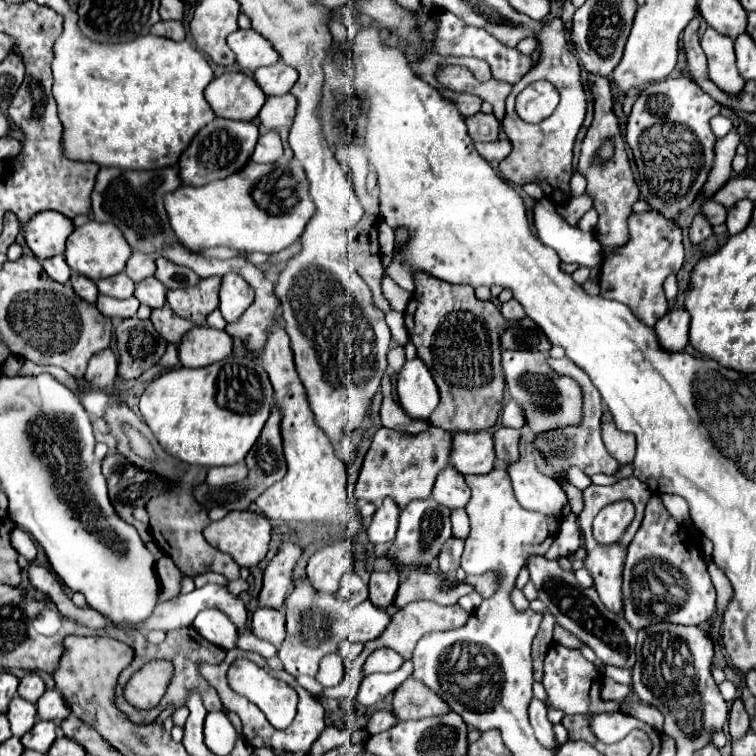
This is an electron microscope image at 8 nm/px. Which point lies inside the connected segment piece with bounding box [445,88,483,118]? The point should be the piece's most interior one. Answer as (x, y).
(468, 104)

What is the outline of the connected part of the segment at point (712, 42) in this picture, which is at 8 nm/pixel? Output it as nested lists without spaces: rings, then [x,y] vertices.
[[[707,28],[701,36],[701,48],[709,62],[709,78],[729,96],[737,96],[745,84],[735,68],[733,38]]]

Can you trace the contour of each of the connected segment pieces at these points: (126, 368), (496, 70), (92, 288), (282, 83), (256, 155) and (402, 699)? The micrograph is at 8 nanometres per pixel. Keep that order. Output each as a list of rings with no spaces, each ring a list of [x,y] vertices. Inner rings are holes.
[[[137,316],[123,320],[115,328],[119,350],[119,380],[133,380],[147,368],[157,364],[165,354],[167,342],[151,328],[151,320],[139,320]]]
[[[435,8],[433,16],[435,16],[435,22],[437,22],[437,30],[435,30],[433,46],[431,46],[435,54],[439,54],[439,56],[473,56],[473,58],[481,58],[491,66],[491,72],[493,72],[495,80],[503,80],[503,82],[509,82],[509,84],[515,84],[517,80],[523,78],[523,74],[527,74],[533,68],[533,58],[531,56],[525,56],[517,48],[509,48],[509,46],[501,44],[487,30],[465,28],[459,20],[455,24],[455,22],[451,22],[451,18],[455,18],[455,16],[447,10]]]
[[[77,272],[71,274],[71,280],[69,282],[71,282],[71,286],[73,286],[73,290],[75,290],[77,296],[81,296],[89,304],[95,304],[97,296],[99,296],[99,290],[97,290],[95,282],[91,282],[89,278],[85,278],[85,276],[77,274]]]
[[[283,60],[255,70],[255,80],[267,96],[279,96],[289,92],[297,82],[297,76],[299,76],[297,70],[289,68]]]
[[[267,132],[265,136],[259,138],[255,152],[253,152],[253,162],[259,164],[271,164],[275,160],[279,160],[283,156],[283,146],[281,146],[281,138],[277,132]]]
[[[415,678],[405,680],[393,696],[393,716],[401,722],[405,720],[419,720],[429,716],[439,716],[447,710],[447,704],[425,684]]]

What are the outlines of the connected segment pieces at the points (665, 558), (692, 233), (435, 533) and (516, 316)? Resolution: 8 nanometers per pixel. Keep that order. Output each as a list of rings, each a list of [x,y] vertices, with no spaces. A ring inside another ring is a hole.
[[[653,494],[647,502],[641,528],[627,548],[623,568],[623,618],[635,630],[655,622],[701,626],[699,622],[709,620],[715,610],[715,588],[697,546],[695,536],[667,514],[659,496]]]
[[[697,214],[693,218],[693,224],[689,226],[689,240],[691,240],[691,244],[701,244],[709,236],[711,236],[711,224],[705,220],[705,216]]]
[[[433,498],[427,500],[413,500],[407,508],[401,510],[399,528],[393,546],[387,550],[387,556],[393,558],[397,564],[413,564],[413,566],[431,566],[439,554],[443,542],[451,536],[451,520],[449,508],[437,504]]]
[[[511,298],[511,300],[507,300],[507,302],[501,304],[501,314],[503,314],[507,320],[521,320],[521,318],[525,316],[523,306],[521,306],[515,298]]]

